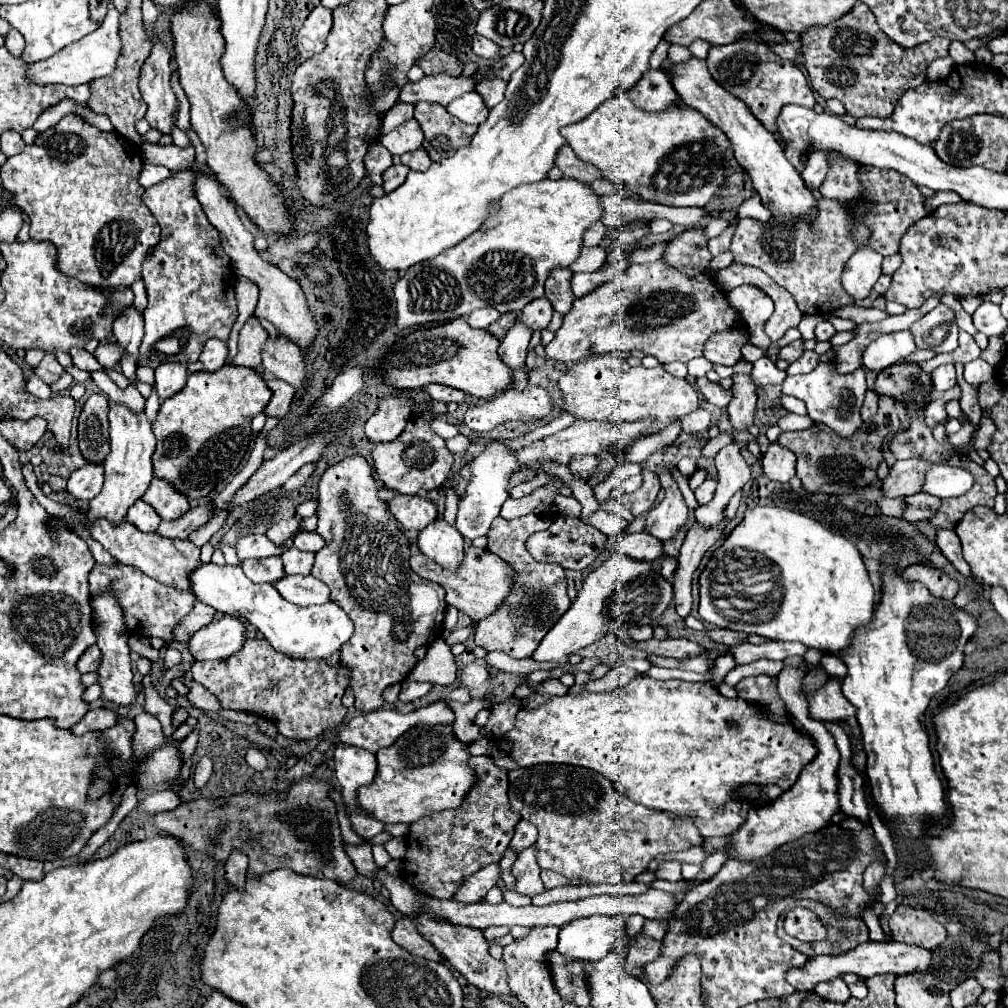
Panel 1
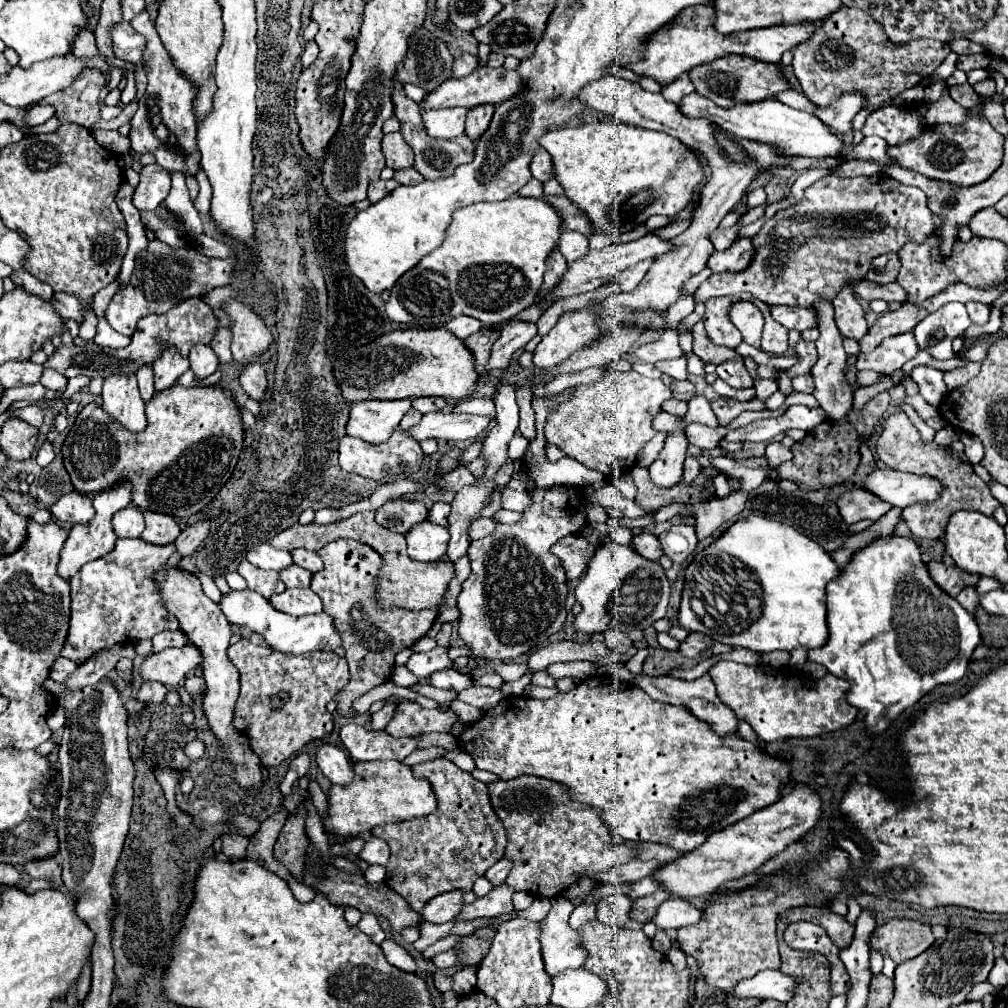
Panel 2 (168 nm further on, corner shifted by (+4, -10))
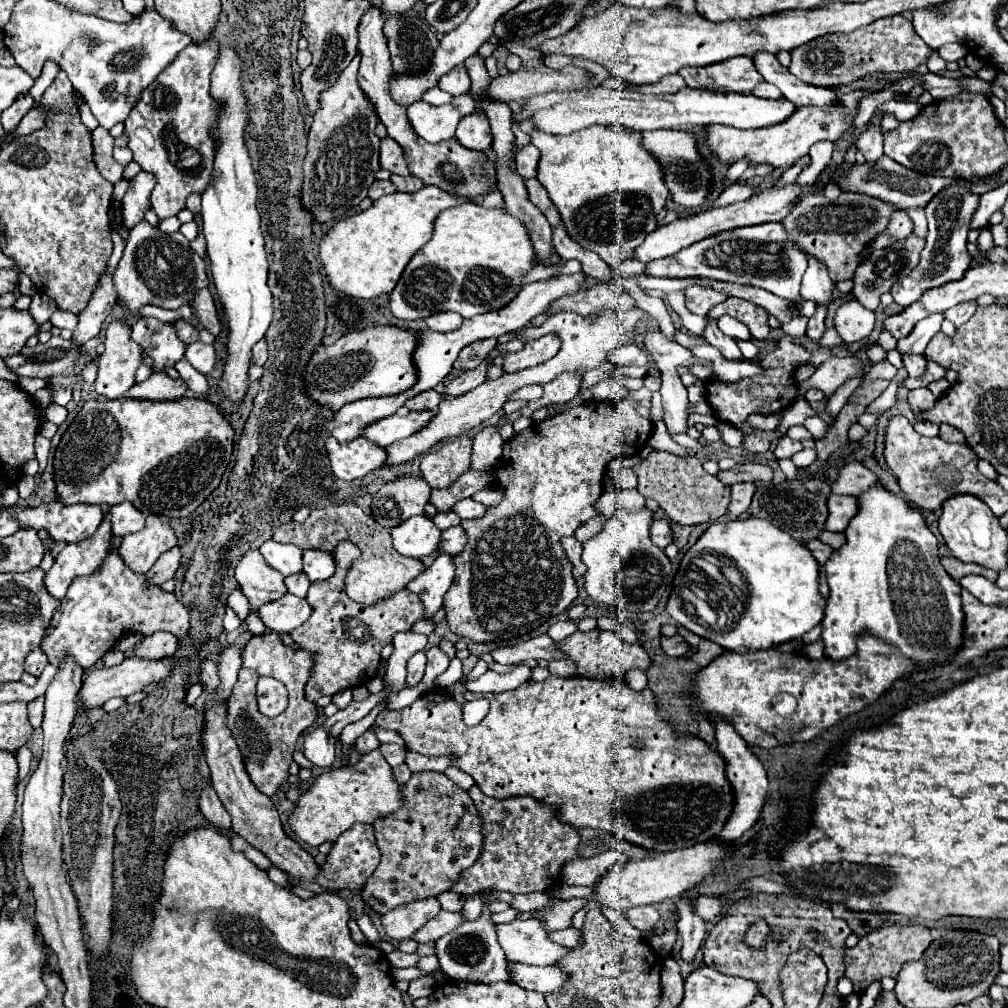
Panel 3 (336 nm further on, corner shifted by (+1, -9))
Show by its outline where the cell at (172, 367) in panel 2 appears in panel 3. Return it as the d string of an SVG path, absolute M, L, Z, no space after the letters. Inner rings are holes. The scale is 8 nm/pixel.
M141 317L131 327L131 339L153 359L155 371L175 367L185 357L185 345L179 341L171 323L161 323L153 317Z

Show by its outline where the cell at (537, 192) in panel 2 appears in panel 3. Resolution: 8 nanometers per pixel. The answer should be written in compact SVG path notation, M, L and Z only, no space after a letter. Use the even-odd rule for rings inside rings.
M494 189L483 197L481 205L485 208L503 208L504 199L500 191L498 189Z

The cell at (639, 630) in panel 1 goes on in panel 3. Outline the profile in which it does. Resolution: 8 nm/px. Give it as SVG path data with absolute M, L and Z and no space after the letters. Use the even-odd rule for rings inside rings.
M593 629L589 633L575 633L571 637L567 637L565 641L557 643L559 649L573 659L579 667L577 673L581 677L589 677L589 679L622 679L627 671L631 669L645 669L649 667L651 659L649 655L643 651L643 647L639 643L629 645L625 641L619 639L619 635L615 631L603 631L603 629Z

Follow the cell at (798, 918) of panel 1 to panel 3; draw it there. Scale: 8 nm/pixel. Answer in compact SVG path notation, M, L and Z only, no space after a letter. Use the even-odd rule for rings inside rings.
M909 925L909 927L881 927L875 929L871 933L867 933L865 937L859 939L859 943L855 947L847 947L845 949L845 977L851 979L853 983L853 991L859 993L863 989L867 989L867 985L871 985L873 981L889 975L889 977L897 977L897 973L901 971L901 965L905 961L911 959L919 959L923 955L923 951L931 945L933 937L929 927L923 925Z

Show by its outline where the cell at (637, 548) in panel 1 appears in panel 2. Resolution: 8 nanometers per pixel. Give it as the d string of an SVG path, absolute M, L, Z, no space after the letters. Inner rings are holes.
M646 530L642 534L638 534L638 536L634 536L634 542L632 544L648 560L658 560L664 554L658 536L652 534L652 532L646 532Z

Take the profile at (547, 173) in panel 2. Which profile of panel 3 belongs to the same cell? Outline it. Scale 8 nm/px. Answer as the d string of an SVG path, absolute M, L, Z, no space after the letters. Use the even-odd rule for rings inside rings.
M535 145L523 147L523 151L517 155L517 173L523 179L537 177L537 165L539 165L539 149Z

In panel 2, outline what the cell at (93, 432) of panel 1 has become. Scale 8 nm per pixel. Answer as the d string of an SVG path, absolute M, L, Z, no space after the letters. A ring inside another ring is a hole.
M176 384L168 390L154 392L152 400L146 402L146 418L146 430L140 434L130 434L98 404L86 404L62 444L64 468L70 474L74 490L80 494L92 496L120 482L120 478L128 478L128 482L132 482L132 502L140 510L152 510L172 518L188 518L200 512L222 490L234 472L244 440L240 410L236 402L218 386L184 388Z

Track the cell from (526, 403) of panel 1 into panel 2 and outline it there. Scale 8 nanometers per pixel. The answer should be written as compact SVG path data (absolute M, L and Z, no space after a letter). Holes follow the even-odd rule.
M432 412L424 414L422 420L410 430L396 428L398 432L406 432L410 438L426 440L426 438L442 438L442 440L470 440L484 434L490 420L474 414L456 414L456 412Z

